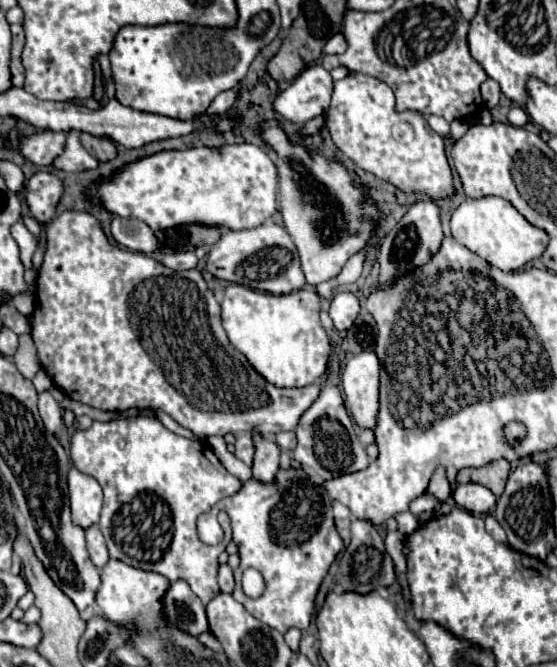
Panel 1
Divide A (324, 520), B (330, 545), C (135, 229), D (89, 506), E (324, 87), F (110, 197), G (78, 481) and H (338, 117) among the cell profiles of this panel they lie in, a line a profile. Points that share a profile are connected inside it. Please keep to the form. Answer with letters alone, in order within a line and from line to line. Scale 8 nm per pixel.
A B
C
D G
E
F
H

